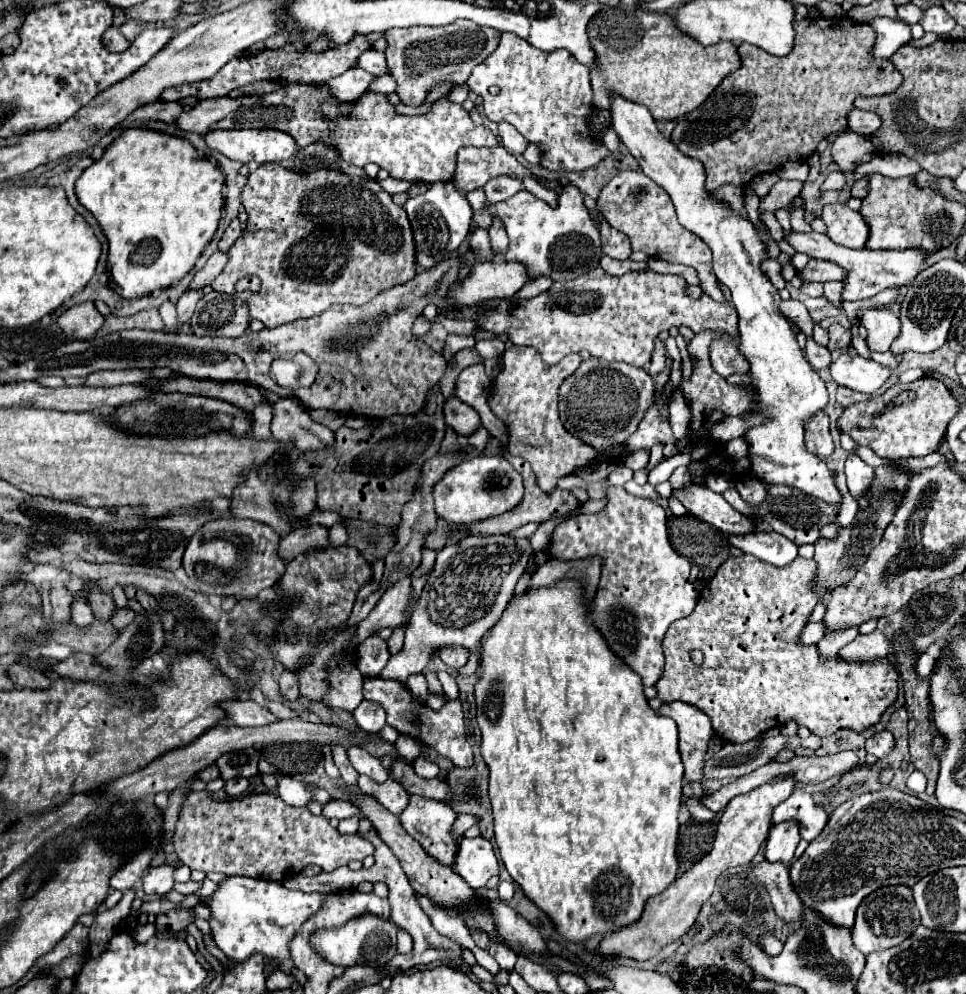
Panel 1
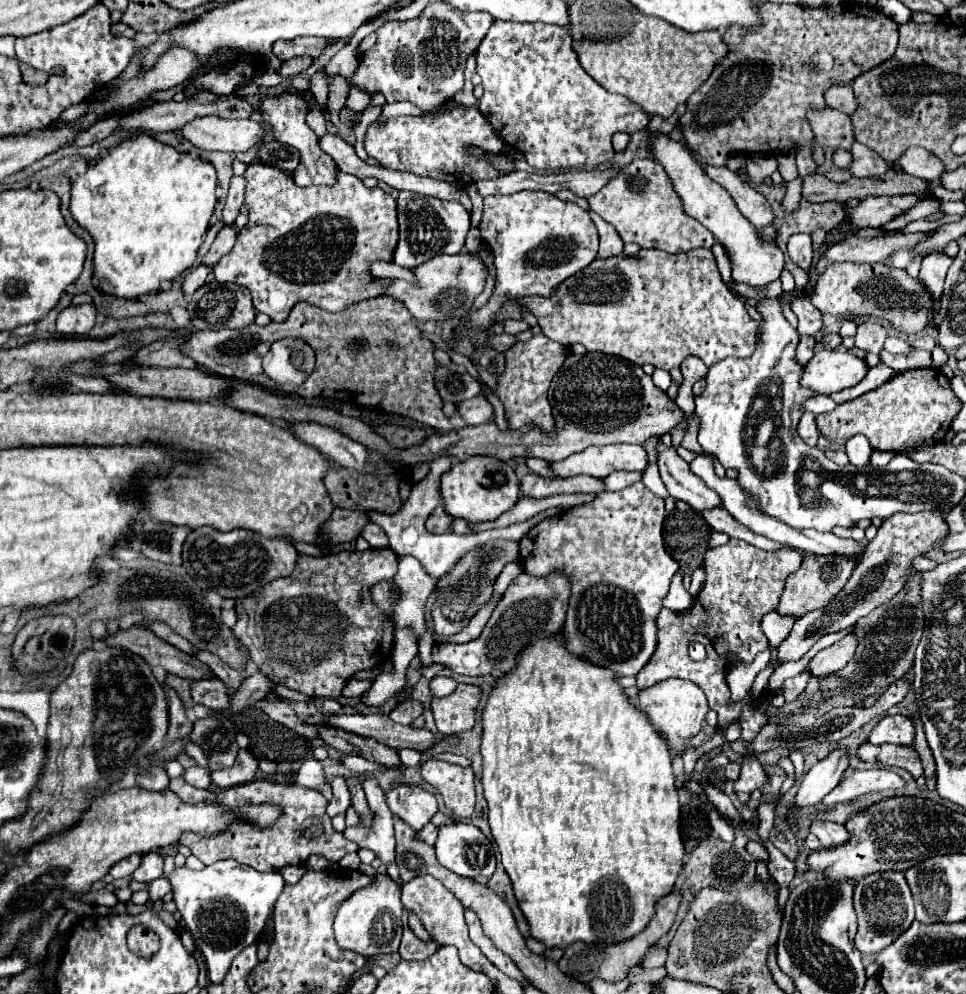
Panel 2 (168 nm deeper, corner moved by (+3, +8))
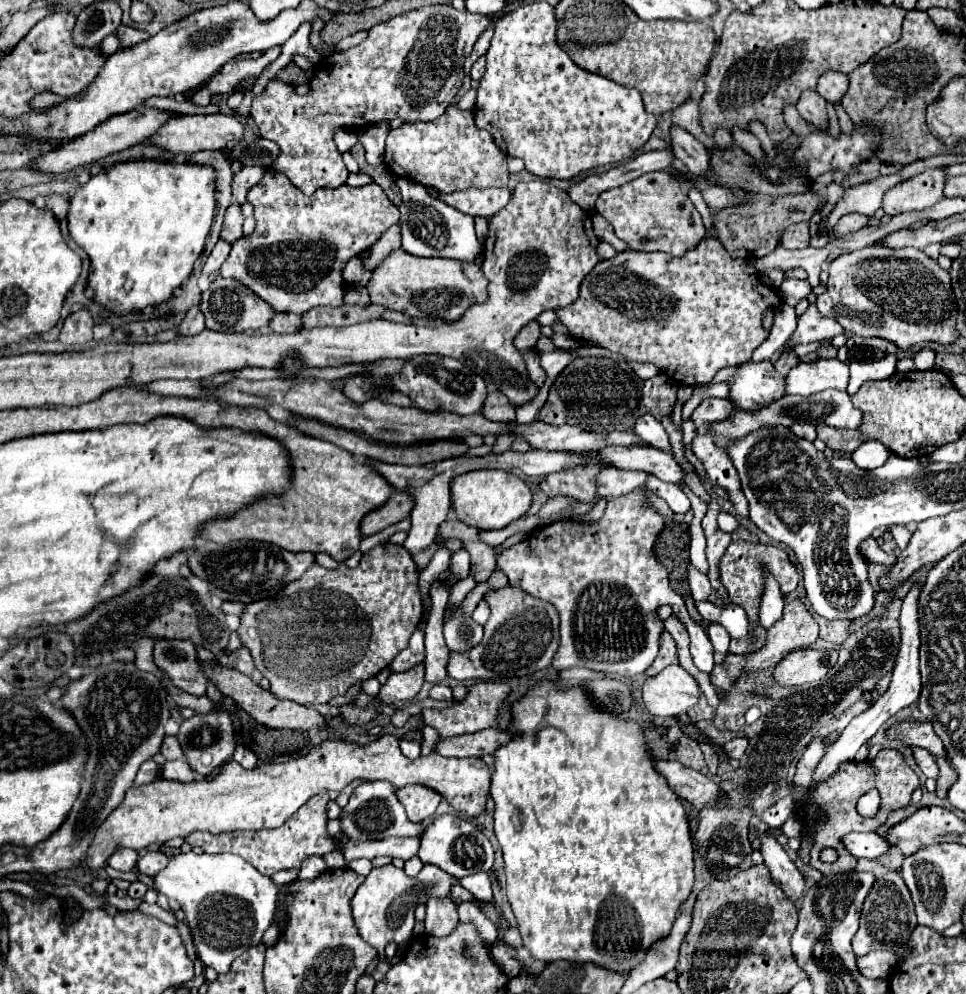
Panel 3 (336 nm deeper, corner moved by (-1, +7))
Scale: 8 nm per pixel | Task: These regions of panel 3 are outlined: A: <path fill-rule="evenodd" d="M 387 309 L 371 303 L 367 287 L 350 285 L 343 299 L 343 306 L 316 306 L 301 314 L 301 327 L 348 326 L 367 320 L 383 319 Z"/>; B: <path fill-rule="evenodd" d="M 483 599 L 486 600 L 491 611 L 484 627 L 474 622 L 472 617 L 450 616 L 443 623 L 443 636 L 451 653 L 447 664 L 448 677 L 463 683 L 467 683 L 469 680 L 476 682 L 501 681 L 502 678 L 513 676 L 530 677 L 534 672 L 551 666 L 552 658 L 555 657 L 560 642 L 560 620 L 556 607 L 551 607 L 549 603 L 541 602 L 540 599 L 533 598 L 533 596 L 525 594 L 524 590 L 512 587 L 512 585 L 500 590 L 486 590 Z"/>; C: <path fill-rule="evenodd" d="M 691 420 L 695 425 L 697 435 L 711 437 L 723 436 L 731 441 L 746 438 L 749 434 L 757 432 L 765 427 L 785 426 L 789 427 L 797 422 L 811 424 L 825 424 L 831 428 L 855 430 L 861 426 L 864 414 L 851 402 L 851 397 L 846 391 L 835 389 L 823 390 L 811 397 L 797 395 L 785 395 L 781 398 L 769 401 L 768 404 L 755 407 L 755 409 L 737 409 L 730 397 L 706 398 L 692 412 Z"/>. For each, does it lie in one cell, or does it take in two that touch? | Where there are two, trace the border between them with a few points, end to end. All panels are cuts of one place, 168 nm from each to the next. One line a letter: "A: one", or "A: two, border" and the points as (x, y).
A: two, border (370, 303), (363, 306), (355, 304), (343, 305)
B: two, border (483, 627), (482, 637), (476, 645), (463, 652), (453, 651), (451, 653)
C: two, border (735, 407), (724, 419), (716, 421), (708, 429), (709, 435)

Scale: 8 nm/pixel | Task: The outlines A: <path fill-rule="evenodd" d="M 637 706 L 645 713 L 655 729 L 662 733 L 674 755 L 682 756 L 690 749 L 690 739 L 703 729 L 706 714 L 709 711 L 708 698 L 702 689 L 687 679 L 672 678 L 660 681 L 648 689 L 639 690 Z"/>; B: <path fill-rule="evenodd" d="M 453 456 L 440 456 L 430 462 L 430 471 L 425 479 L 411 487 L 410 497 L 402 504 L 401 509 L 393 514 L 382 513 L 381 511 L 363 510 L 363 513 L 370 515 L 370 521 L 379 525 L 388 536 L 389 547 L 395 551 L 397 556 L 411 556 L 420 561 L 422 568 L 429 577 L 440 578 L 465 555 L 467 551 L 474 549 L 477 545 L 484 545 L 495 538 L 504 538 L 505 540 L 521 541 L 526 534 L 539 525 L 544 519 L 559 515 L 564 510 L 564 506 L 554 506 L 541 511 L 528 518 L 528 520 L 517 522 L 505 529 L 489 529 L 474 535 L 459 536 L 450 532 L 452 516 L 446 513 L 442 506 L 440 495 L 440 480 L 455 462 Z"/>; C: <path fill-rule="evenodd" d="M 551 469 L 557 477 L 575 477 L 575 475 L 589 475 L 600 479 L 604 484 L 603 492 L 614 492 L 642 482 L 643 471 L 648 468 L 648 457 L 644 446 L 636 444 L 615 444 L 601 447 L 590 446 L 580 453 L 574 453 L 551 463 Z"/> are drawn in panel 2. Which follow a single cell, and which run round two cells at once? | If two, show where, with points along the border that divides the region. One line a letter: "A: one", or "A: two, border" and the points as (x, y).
A: one
B: two, border (441, 505), (426, 518), (425, 525), (433, 533), (449, 532)
C: two, border (642, 472), (639, 470), (617, 469), (600, 479)

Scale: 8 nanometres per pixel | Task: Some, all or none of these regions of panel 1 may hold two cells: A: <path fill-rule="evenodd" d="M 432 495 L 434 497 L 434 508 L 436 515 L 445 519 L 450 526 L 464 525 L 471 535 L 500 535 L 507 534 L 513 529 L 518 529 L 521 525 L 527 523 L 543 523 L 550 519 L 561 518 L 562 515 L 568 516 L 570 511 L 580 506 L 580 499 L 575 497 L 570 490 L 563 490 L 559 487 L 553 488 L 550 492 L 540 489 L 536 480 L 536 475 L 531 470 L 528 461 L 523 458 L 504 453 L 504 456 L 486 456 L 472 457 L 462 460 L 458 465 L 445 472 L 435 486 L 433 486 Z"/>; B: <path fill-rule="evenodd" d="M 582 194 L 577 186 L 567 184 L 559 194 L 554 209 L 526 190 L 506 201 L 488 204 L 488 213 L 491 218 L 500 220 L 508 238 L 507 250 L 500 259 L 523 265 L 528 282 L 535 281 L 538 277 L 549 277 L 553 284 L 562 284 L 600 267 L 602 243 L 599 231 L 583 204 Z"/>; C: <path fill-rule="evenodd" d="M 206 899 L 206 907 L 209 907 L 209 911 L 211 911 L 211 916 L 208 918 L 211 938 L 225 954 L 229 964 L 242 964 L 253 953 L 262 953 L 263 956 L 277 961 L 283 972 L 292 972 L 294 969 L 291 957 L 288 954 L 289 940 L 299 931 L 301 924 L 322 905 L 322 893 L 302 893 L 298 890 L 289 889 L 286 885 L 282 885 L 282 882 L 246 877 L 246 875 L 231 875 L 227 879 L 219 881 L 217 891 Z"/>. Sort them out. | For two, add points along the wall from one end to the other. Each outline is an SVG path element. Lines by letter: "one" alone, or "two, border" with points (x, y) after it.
A: two, border (504, 456), (522, 480), (523, 495), (521, 500), (512, 508), (497, 516), (464, 525)
B: one
C: one

